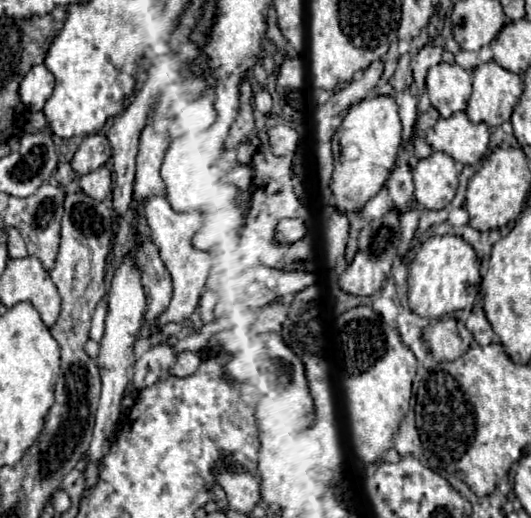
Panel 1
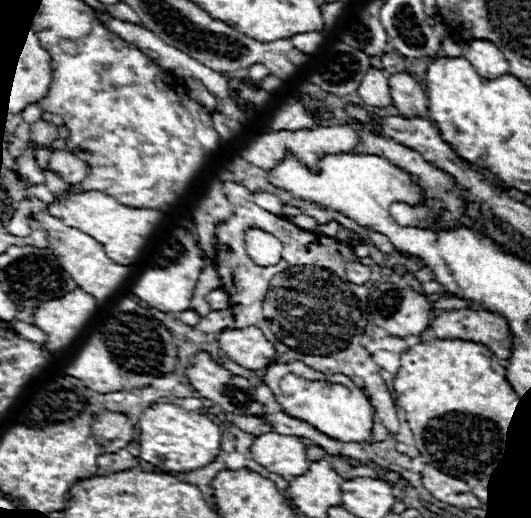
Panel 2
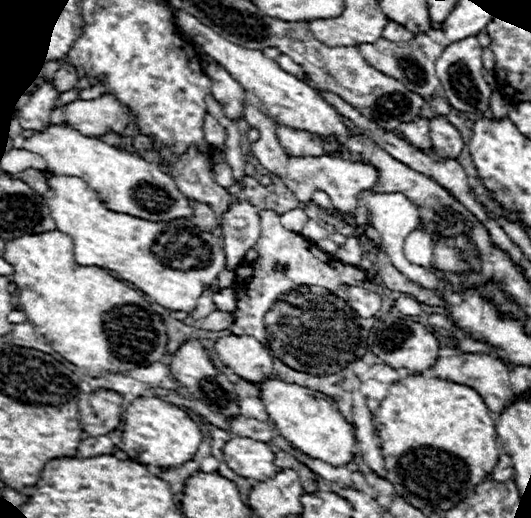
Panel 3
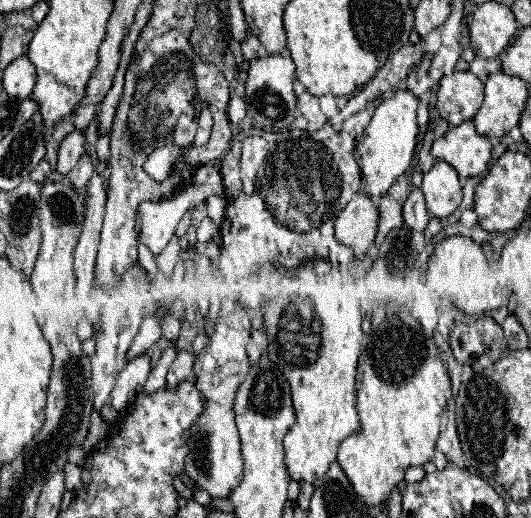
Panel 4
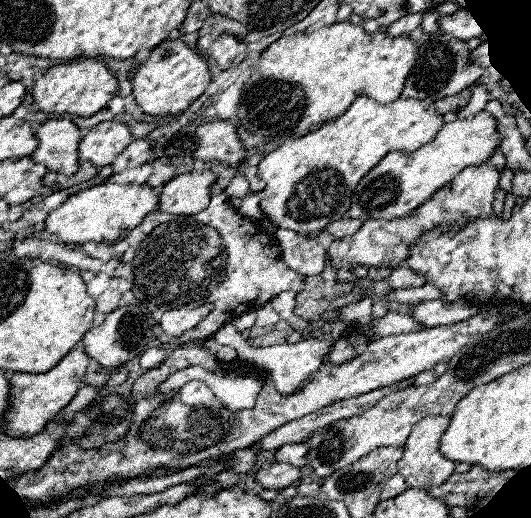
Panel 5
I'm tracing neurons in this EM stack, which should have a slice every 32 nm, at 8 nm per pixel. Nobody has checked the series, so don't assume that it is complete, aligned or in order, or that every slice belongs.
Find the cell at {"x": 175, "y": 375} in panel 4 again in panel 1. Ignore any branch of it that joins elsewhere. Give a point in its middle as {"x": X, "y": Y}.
{"x": 186, "y": 362}

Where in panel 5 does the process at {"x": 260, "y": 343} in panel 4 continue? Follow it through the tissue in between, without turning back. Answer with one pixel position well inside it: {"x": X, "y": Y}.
{"x": 337, "y": 228}

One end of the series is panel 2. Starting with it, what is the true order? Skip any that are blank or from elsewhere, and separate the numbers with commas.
2, 1, 3, 5, 4

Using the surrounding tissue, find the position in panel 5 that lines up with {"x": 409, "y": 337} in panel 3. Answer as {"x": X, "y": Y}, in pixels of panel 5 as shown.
{"x": 124, "y": 341}

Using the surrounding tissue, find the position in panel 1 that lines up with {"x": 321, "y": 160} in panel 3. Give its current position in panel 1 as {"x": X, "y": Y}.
{"x": 164, "y": 258}

